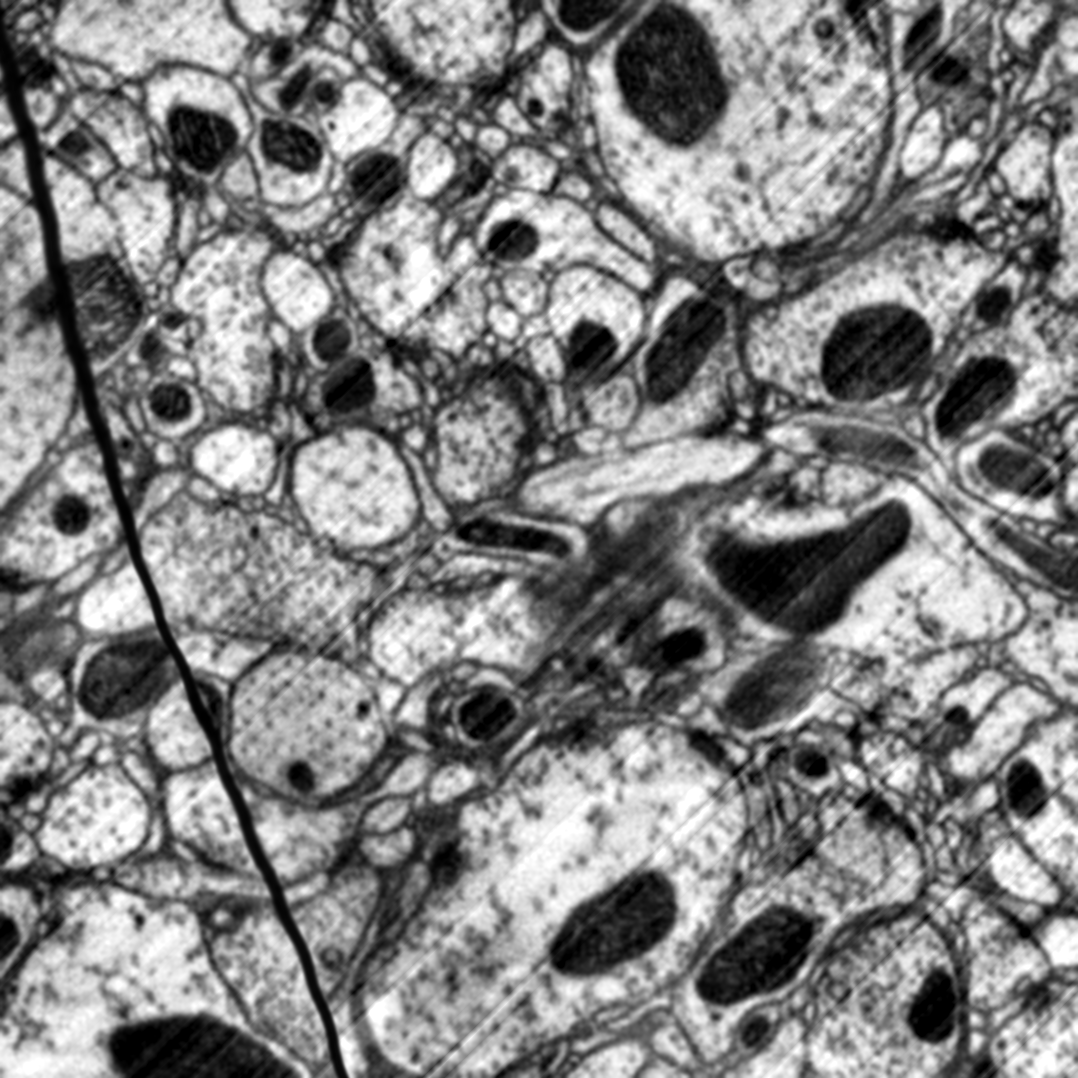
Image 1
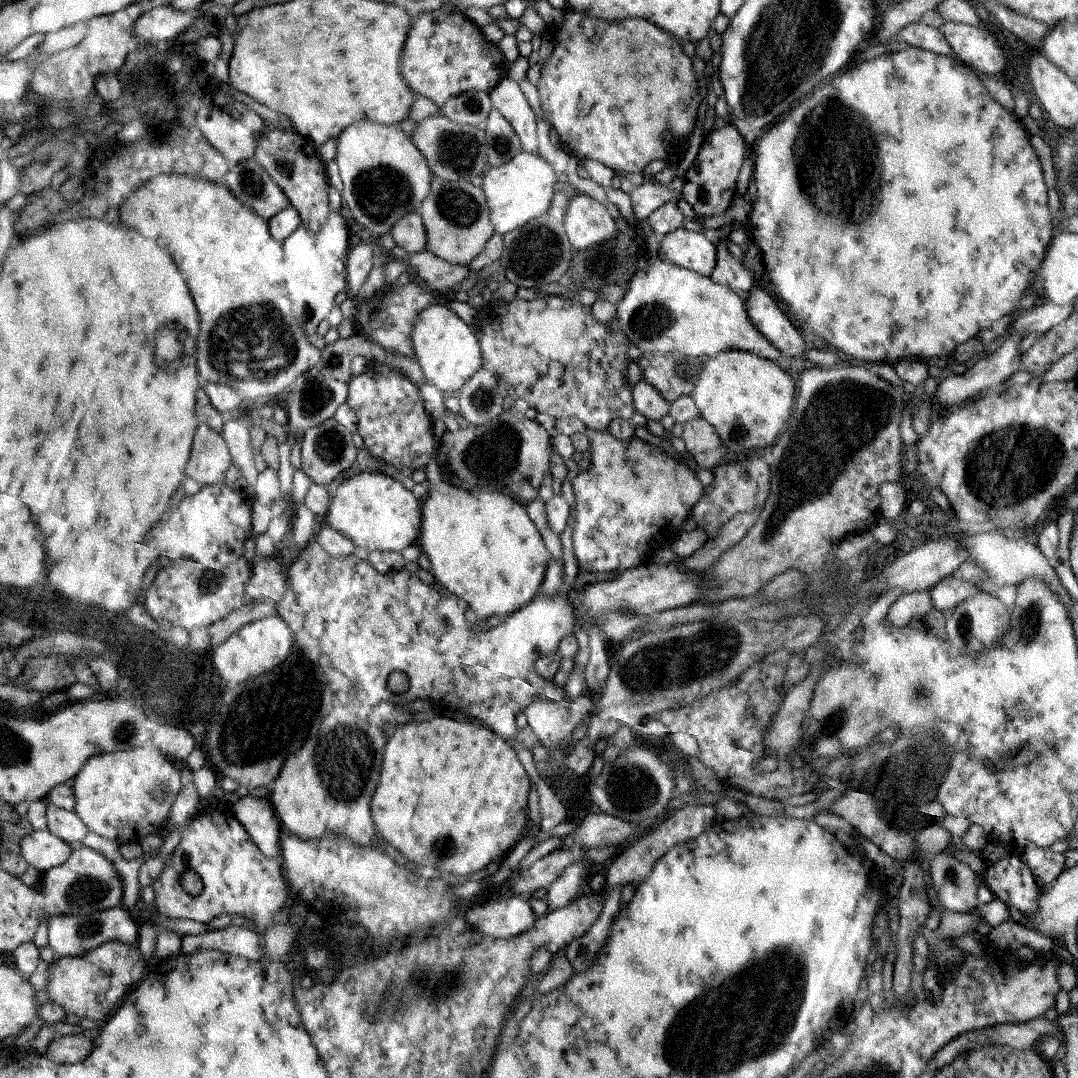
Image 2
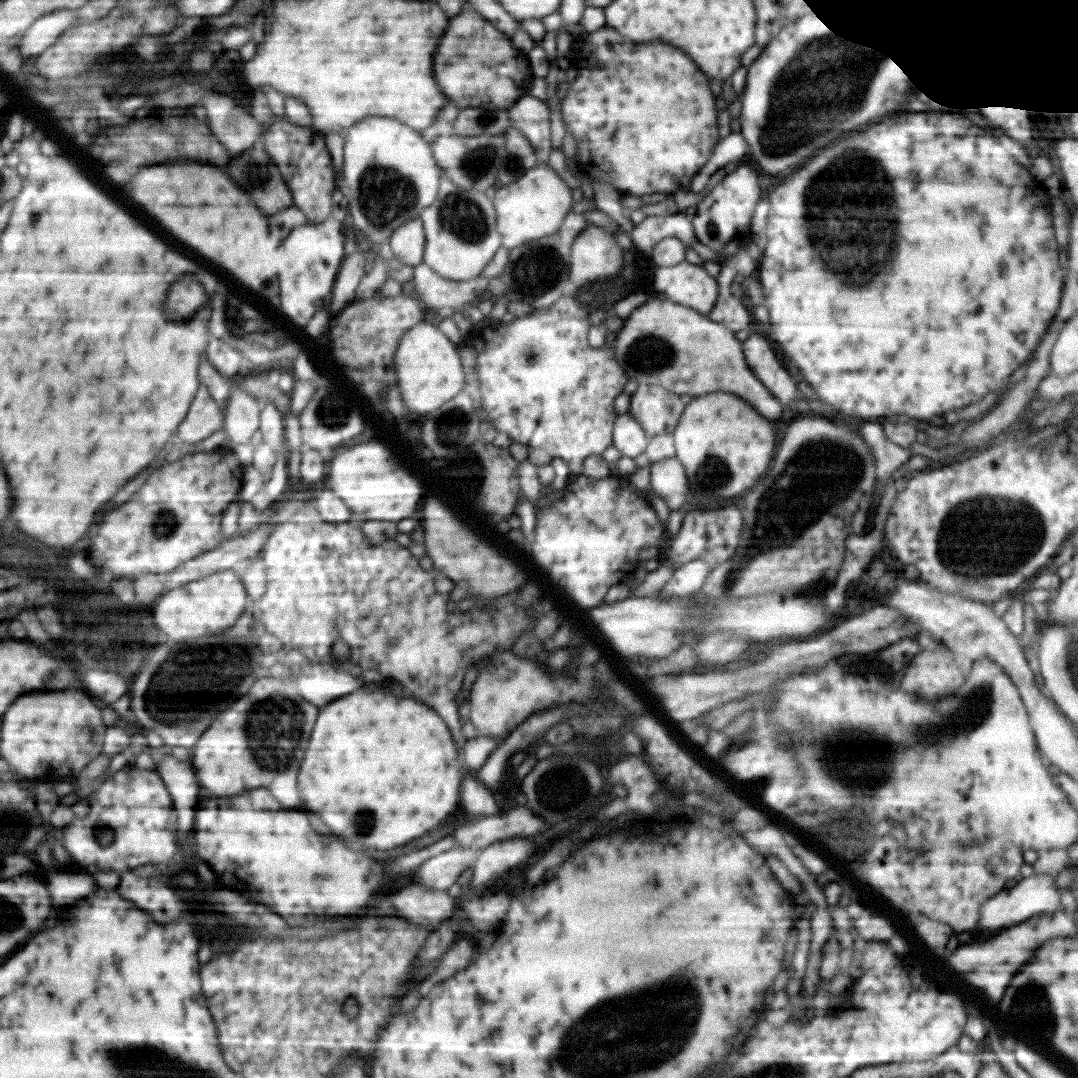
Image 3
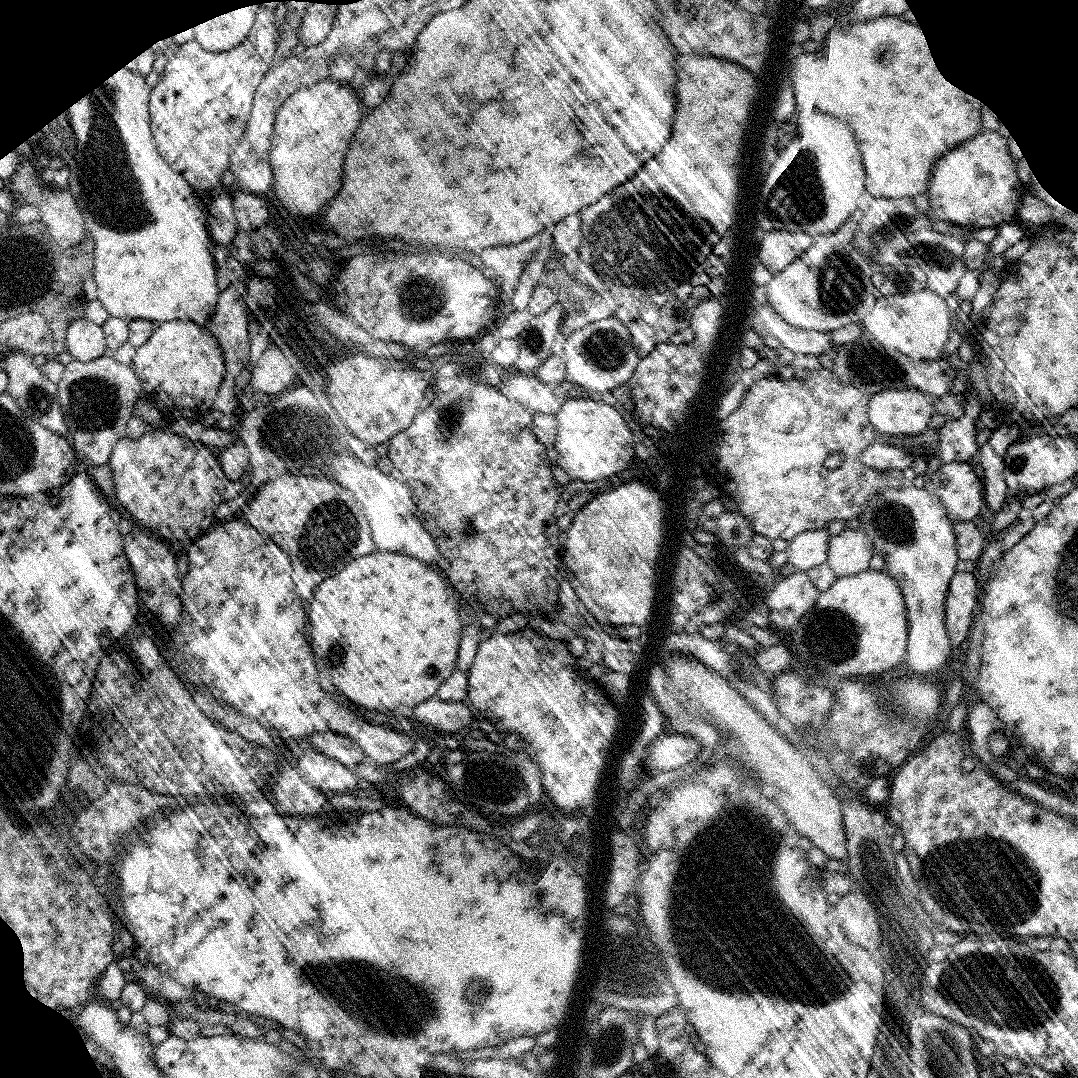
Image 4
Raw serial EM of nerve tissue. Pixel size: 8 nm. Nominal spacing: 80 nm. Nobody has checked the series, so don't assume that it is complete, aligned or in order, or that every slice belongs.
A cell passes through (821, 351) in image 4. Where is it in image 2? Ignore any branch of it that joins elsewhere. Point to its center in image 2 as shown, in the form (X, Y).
(440, 274)

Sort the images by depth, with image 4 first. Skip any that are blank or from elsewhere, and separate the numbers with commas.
4, 1, 3, 2

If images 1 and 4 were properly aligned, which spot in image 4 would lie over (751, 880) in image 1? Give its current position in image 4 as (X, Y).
(511, 1063)

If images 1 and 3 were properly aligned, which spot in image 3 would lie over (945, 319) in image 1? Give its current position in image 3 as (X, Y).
(1066, 520)

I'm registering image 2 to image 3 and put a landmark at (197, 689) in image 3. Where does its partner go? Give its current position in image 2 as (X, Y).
(263, 730)

